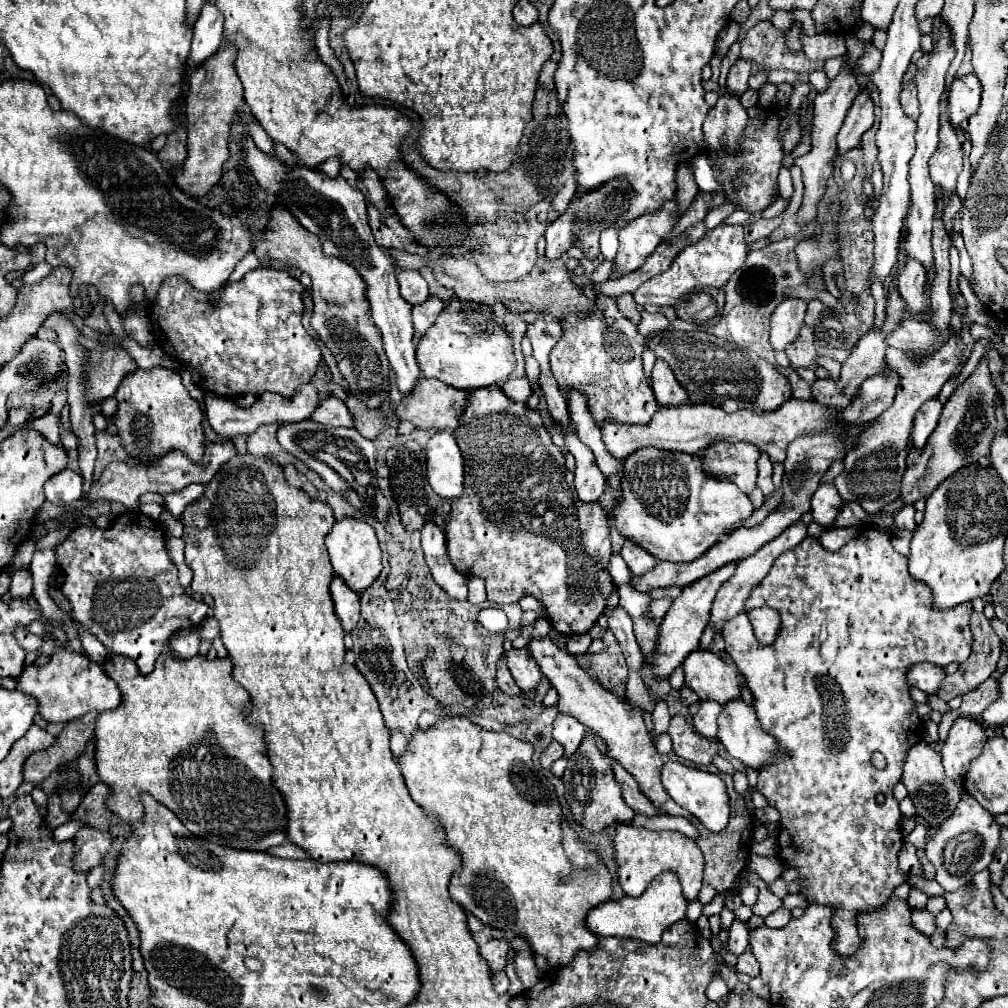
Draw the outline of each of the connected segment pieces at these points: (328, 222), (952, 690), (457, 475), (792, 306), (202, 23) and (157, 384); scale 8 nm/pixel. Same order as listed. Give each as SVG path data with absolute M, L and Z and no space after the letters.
M253 141L245 143L247 167L253 171L257 183L265 187L269 193L281 195L283 203L289 205L297 221L311 233L321 239L325 255L345 259L349 265L361 273L367 283L367 299L371 303L371 319L381 329L387 359L397 373L399 391L407 397L415 389L421 371L415 361L415 347L413 347L413 323L411 323L411 305L401 299L395 269L391 263L389 253L385 253L373 239L371 227L367 221L367 201L359 189L353 189L343 177L329 179L321 175L317 169L307 169L303 165L285 167L279 159L273 159L261 153Z
M973 613L971 631L973 631L973 651L969 659L961 663L955 673L945 677L945 683L937 693L937 697L941 697L943 701L949 701L957 695L965 695L967 691L979 687L995 671L995 665L999 661L1001 639L991 629L989 619L983 613Z
M437 431L427 447L427 481L433 491L445 499L455 499L463 493L465 461L453 431Z
M785 299L771 315L771 347L775 351L785 351L803 327L807 303L801 299Z
M207 1L193 25L191 59L193 65L209 59L223 43L223 15L213 1Z
M151 367L151 369L137 369L135 373L127 375L125 381L121 381L121 387L115 393L119 407L115 413L115 425L119 429L119 437L123 441L123 447L131 459L135 459L141 465L155 463L157 459L165 457L171 451L181 451L187 455L193 463L199 463L205 453L205 433L203 433L203 409L199 401L195 401L185 385L181 383L179 373L165 367Z

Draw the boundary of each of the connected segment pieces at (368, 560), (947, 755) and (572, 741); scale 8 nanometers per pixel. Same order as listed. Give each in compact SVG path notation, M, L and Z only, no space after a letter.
M341 519L335 521L333 527L329 529L327 537L325 537L325 545L329 551L329 561L333 565L333 571L345 579L345 583L361 593L365 591L381 573L383 563L381 563L381 549L379 549L379 541L377 535L373 531L373 527L363 521L363 519Z
M969 717L955 719L955 723L949 729L949 737L945 739L941 749L945 775L961 785L971 761L977 759L977 755L981 755L985 743L987 735L979 721Z
M559 713L555 723L553 723L553 739L559 741L565 747L565 755L569 757L573 751L577 751L581 739L585 733L585 725L571 717L571 715L563 715Z

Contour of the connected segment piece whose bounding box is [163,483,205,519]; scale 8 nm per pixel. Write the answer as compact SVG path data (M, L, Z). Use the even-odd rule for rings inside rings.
M191 483L189 487L181 489L179 493L163 495L163 507L169 509L169 511L173 513L173 517L179 519L181 513L183 513L183 509L185 509L189 503L193 503L193 501L197 501L197 499L203 497L203 491L205 491L205 485L201 485L201 483Z

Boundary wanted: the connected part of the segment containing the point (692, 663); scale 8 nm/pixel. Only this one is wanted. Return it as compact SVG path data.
M693 651L693 655L683 661L683 671L685 685L689 685L701 701L711 699L725 705L741 697L745 679L731 661L711 651Z

